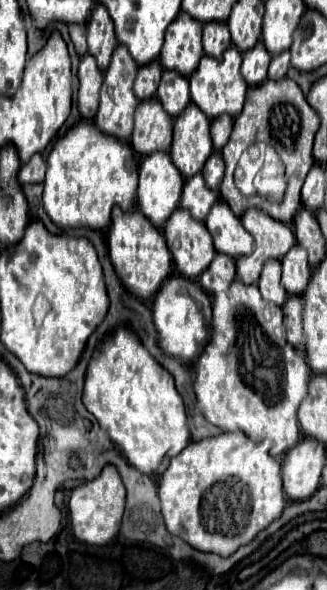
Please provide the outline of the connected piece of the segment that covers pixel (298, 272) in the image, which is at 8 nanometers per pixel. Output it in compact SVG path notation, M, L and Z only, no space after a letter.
M297 244L281 258L283 278L281 284L287 296L301 296L307 288L307 280L311 278L311 268L307 264L307 254Z

